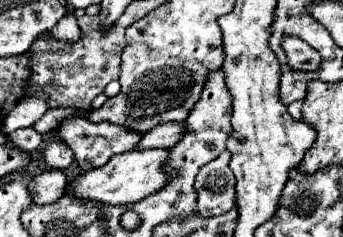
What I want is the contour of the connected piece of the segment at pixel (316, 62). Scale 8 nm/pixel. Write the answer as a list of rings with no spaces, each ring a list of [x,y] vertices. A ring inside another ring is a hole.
[[[283,37],[283,51],[289,59],[289,67],[295,71],[317,71],[321,65],[319,51],[299,37]]]

